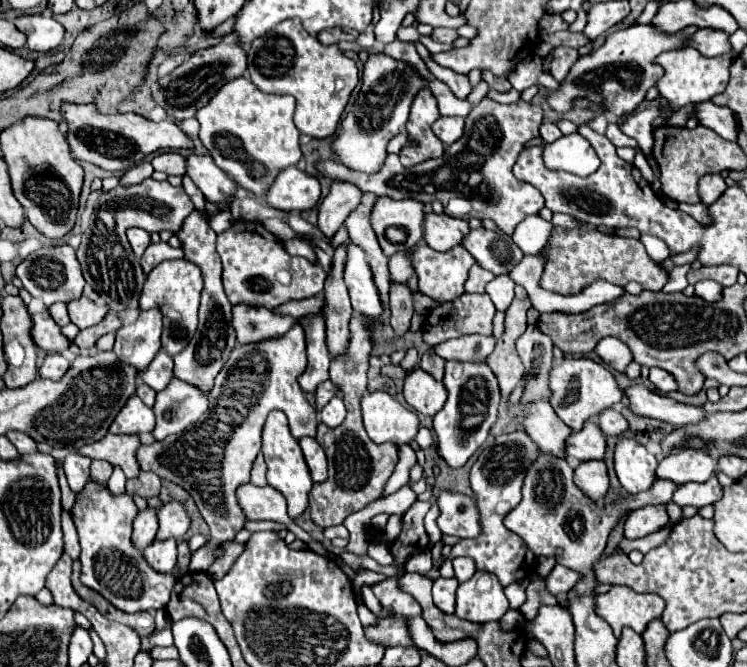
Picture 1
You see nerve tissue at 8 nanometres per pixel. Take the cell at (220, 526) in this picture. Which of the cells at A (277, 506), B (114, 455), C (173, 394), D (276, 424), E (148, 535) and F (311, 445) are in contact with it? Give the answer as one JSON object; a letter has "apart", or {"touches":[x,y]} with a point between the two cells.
{"A":{"touches":[238,500]},"B":{"touches":[136,460]},"C":{"touches":[190,424]},"D":{"touches":[287,424]},"E":"apart","F":{"touches":[307,436]}}

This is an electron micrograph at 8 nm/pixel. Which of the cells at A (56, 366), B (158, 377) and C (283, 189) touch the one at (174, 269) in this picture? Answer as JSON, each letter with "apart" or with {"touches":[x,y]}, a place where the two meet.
{"A":"apart","B":{"touches":[167,353]},"C":"apart"}

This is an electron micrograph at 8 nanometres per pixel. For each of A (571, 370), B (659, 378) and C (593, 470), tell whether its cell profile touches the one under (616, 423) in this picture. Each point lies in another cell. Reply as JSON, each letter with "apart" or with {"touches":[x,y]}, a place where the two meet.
{"A":{"touches":[602,410]},"B":"apart","C":"apart"}

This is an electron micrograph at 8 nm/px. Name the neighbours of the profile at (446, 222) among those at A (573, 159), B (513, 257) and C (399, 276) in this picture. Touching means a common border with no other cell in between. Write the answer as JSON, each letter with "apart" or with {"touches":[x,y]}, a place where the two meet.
{"A":"apart","B":{"touches":[464,236]},"C":"apart"}

